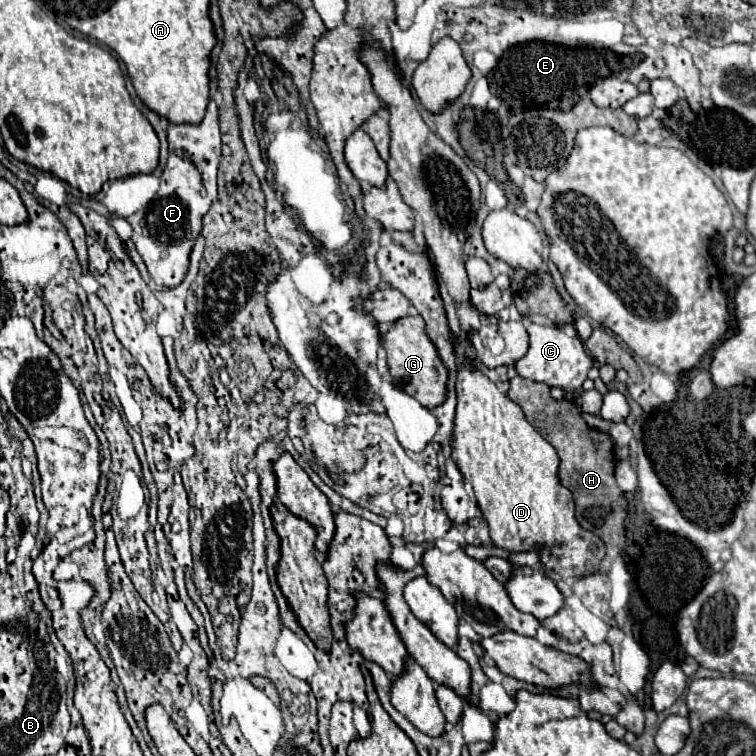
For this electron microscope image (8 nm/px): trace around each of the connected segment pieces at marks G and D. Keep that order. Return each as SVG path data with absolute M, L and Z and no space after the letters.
M406 315L404 319L398 319L392 323L390 331L382 333L382 349L386 353L386 365L388 375L392 377L394 385L400 387L400 391L412 395L420 405L432 409L444 401L446 393L446 369L430 343L430 339L424 333L424 319L420 315Z
M464 331L460 335L450 335L456 357L456 419L452 431L452 459L462 471L464 479L472 485L478 505L482 509L484 519L490 527L490 539L496 547L508 551L526 551L534 545L542 547L542 565L550 571L560 573L562 577L582 577L596 569L596 563L604 557L604 543L590 531L582 531L582 527L574 519L574 501L572 493L560 485L558 481L558 455L554 447L526 421L522 409L510 401L498 387L476 367L476 351L472 351L472 343L468 343Z

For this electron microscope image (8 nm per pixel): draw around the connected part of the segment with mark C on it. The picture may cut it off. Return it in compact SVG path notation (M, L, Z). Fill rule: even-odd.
M540 321L528 323L526 331L530 335L530 349L516 363L518 375L524 379L546 383L550 387L562 387L564 391L580 389L582 381L586 379L588 369L592 367L592 357L584 351L582 341L578 337L568 337L554 323L540 323Z

